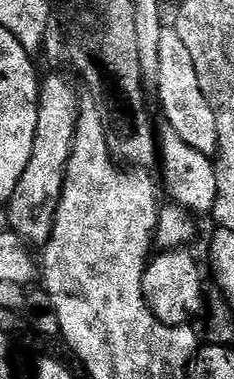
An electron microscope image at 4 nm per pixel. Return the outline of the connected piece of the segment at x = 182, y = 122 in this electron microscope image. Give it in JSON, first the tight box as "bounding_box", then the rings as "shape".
{"bounding_box":[156,28,217,155],"shape":[[[174,28],[163,29],[160,36],[160,72],[156,93],[158,102],[162,105],[162,114],[166,117],[165,125],[174,130],[176,136],[180,136],[184,144],[188,144],[188,148],[196,148],[196,152],[201,154],[217,155],[216,116],[200,88],[196,64],[192,64],[192,55]]]}

